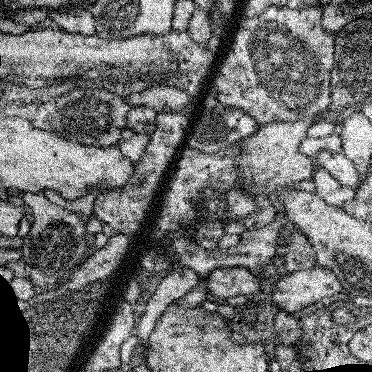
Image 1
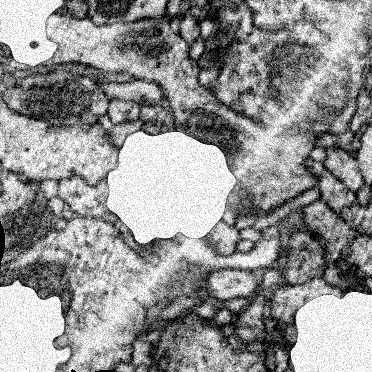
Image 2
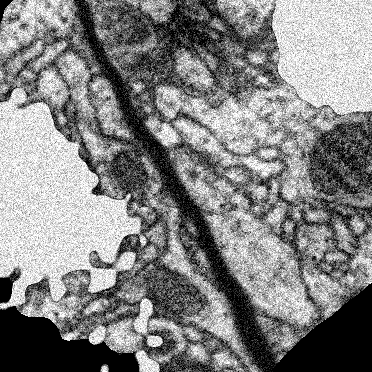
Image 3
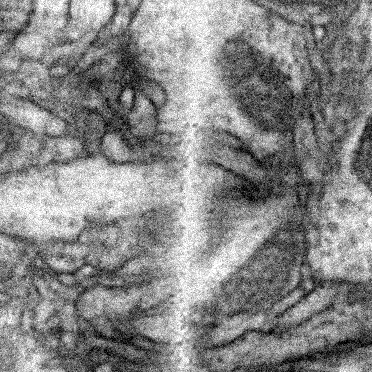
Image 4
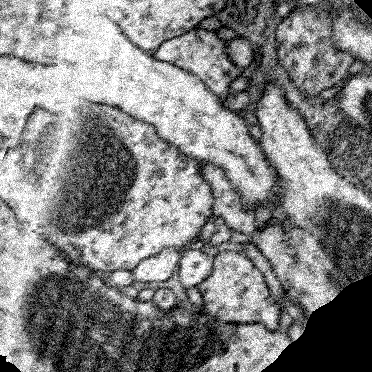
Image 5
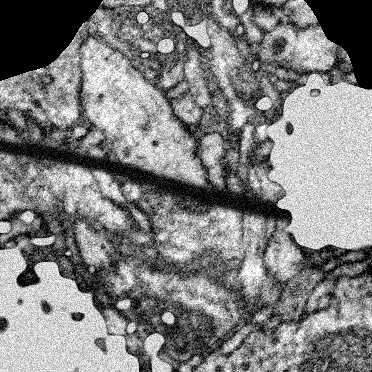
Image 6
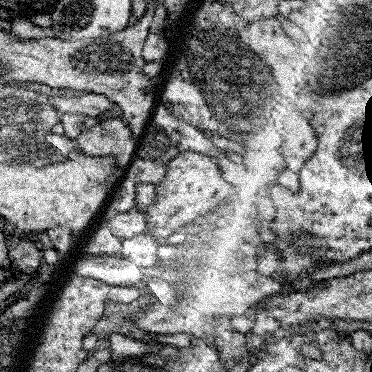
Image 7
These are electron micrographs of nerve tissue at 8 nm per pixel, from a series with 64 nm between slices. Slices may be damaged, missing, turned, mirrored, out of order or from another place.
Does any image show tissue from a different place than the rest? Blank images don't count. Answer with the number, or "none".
5

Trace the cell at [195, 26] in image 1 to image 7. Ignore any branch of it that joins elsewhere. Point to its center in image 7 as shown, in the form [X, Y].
[156, 46]

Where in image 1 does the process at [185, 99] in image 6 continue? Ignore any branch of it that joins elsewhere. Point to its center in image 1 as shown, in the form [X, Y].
[142, 120]

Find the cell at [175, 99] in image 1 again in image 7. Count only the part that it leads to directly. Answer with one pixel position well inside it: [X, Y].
[90, 105]

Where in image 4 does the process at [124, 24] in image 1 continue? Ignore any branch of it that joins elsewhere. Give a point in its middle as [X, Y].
[92, 7]

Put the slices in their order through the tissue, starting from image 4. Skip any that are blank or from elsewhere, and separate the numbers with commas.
4, 6, 3, 7, 2, 1

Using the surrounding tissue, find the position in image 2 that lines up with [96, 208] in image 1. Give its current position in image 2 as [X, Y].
[63, 187]

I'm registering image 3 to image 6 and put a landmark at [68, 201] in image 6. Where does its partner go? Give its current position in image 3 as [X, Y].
[237, 113]

